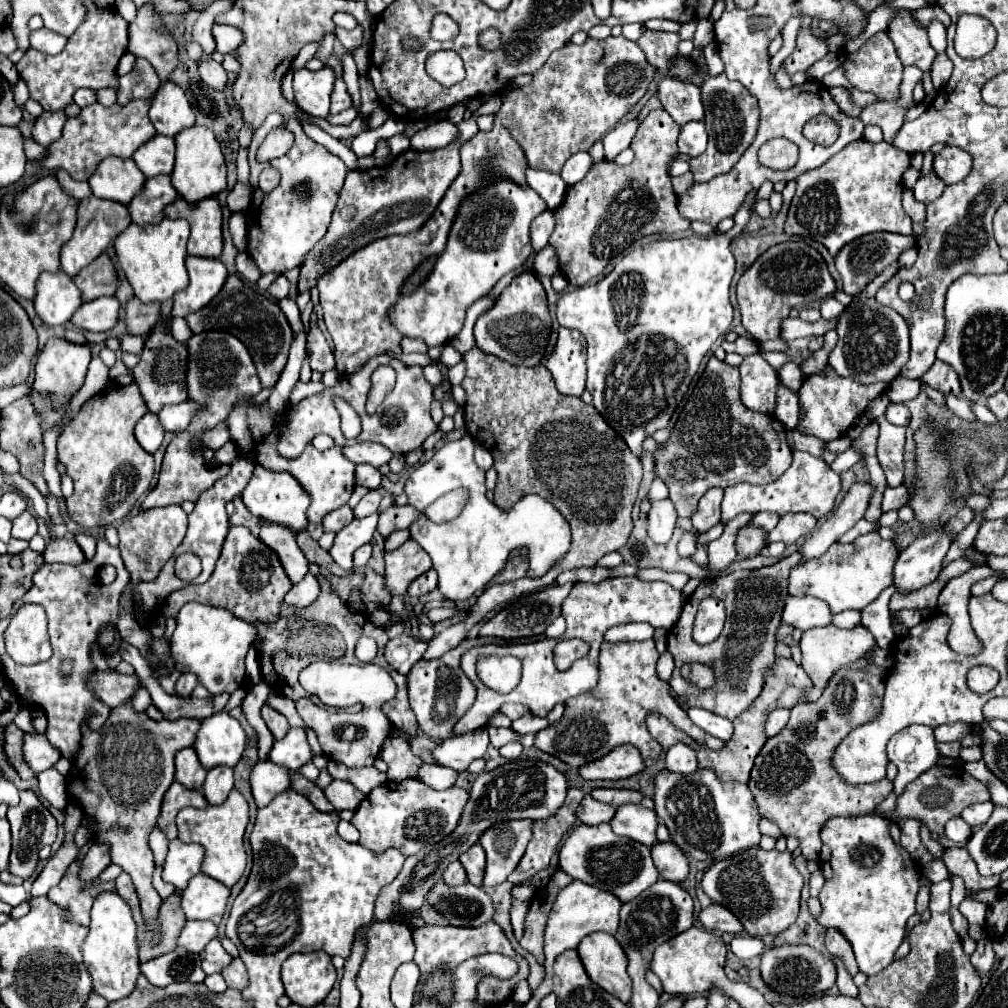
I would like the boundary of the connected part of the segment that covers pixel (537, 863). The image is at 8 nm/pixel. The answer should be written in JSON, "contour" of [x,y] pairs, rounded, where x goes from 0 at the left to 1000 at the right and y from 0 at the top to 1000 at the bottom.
{"contour":[[[563,783],[562,789],[562,797],[554,803],[554,809],[546,811],[546,813],[536,813],[530,816],[530,830],[520,846],[520,850],[516,852],[514,860],[510,862],[510,866],[504,870],[506,876],[518,876],[522,872],[526,872],[530,866],[534,866],[536,862],[542,862],[548,848],[554,842],[554,836],[558,832],[558,828],[571,816],[571,801],[575,799],[579,787],[575,783]]]}

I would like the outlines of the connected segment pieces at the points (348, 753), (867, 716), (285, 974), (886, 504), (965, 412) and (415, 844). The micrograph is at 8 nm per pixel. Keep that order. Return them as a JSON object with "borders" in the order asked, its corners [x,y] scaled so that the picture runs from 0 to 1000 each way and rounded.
{"borders":[[[[302,691],[302,693],[294,695],[294,703],[296,703],[298,711],[302,713],[302,717],[313,727],[321,749],[325,753],[337,755],[345,761],[371,759],[383,733],[389,727],[389,717],[381,709],[379,701],[361,701],[357,707],[351,707],[351,709],[349,707],[327,707],[327,705],[315,701],[306,691]]],[[[867,658],[851,664],[833,664],[825,670],[812,695],[786,701],[780,723],[764,731],[750,751],[742,779],[752,797],[752,805],[770,814],[778,828],[788,828],[794,834],[798,852],[813,850],[813,824],[821,813],[829,809],[859,809],[885,787],[885,777],[881,773],[843,781],[843,777],[835,777],[835,771],[825,759],[831,737],[851,719],[871,713],[877,676],[879,666],[867,662]]],[[[319,943],[292,945],[280,957],[280,975],[290,995],[310,999],[321,993],[333,973],[333,961]]],[[[891,481],[891,483],[881,483],[877,487],[877,493],[875,493],[875,509],[881,509],[885,505],[893,505],[895,501],[899,501],[901,497],[901,487],[897,481]]],[[[942,392],[942,394],[938,394],[938,404],[956,418],[968,418],[968,412],[964,408],[964,398],[960,398],[958,394]]],[[[403,773],[399,777],[383,775],[361,791],[351,807],[349,818],[357,824],[357,838],[373,848],[379,848],[379,844],[385,844],[387,840],[395,840],[395,844],[407,850],[419,844],[419,840],[437,836],[446,824],[450,824],[458,811],[462,793],[464,785],[452,779],[433,785],[415,773]]]]}

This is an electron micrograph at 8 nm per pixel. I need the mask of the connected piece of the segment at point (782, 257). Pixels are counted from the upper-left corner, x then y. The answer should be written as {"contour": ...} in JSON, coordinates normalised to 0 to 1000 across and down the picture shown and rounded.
{"contour":[[[780,239],[774,243],[764,245],[762,249],[758,249],[744,267],[738,269],[738,273],[732,279],[732,303],[734,303],[734,311],[736,311],[736,322],[740,324],[740,328],[750,334],[752,340],[764,338],[764,336],[772,336],[774,334],[774,318],[782,314],[786,305],[796,305],[796,301],[804,303],[808,299],[813,299],[817,295],[821,295],[825,289],[829,289],[829,281],[821,269],[819,259],[815,257],[815,253],[804,245],[798,239]]]}

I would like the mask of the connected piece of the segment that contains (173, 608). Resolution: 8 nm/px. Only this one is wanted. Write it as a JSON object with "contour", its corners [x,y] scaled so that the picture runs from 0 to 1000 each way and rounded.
{"contour":[[[232,521],[222,537],[222,543],[220,543],[220,549],[218,549],[218,555],[214,559],[210,572],[200,580],[188,578],[183,584],[169,588],[161,600],[161,610],[175,612],[183,598],[194,596],[202,600],[222,602],[230,610],[244,614],[244,616],[254,616],[254,614],[274,616],[282,590],[288,582],[290,578],[288,574],[284,574],[284,566],[280,566],[280,559],[276,559],[276,551],[272,551],[272,547],[264,543],[264,539],[252,533],[246,523]]]}

